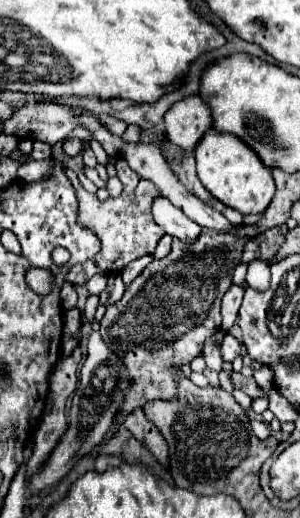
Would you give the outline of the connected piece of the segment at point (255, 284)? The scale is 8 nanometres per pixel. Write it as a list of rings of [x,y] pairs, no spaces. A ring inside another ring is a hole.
[[[252,260],[246,272],[246,284],[256,290],[266,290],[270,282],[270,266],[264,260]]]

